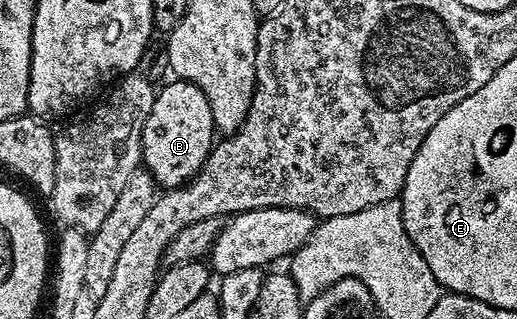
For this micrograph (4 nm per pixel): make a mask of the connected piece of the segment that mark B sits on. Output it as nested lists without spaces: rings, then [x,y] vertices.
[[[171,80],[162,89],[156,93],[153,108],[143,125],[141,162],[160,187],[174,188],[190,182],[203,167],[217,131],[209,100],[205,100],[201,88],[191,82]]]

